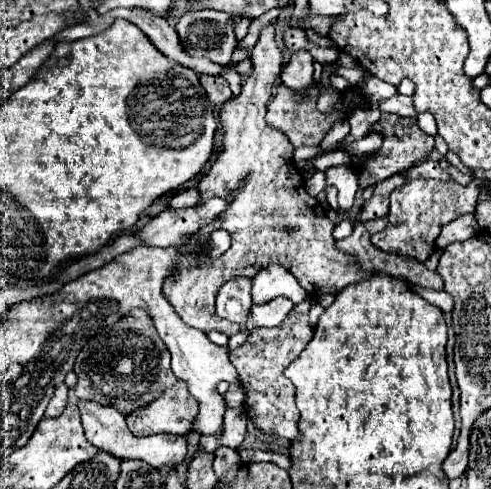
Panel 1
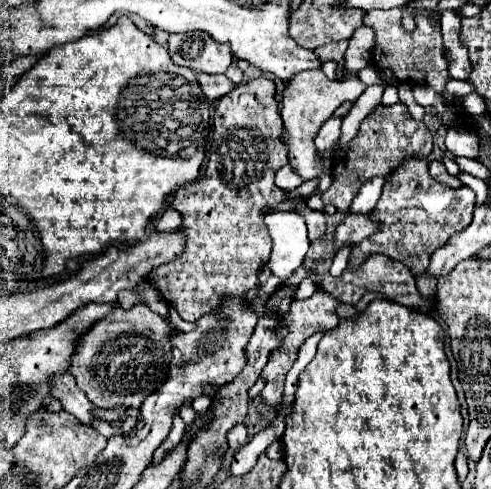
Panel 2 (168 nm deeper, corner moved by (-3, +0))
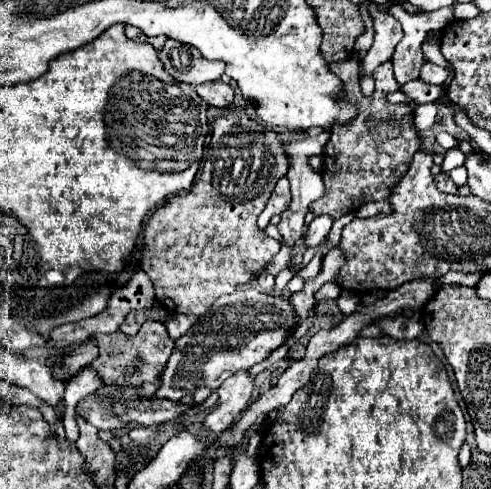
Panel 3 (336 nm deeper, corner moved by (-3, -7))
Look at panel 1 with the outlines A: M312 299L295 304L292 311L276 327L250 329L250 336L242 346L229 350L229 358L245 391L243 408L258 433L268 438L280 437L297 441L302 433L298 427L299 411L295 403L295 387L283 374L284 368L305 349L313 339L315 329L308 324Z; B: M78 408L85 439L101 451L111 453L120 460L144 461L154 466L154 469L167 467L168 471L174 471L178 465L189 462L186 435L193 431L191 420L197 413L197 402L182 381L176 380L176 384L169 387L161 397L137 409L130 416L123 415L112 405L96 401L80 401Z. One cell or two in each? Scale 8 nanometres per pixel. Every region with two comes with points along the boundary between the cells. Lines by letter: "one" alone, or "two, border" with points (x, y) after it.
A: one
B: two, border (127, 416), (126, 423), (128, 427), (138, 435), (148, 435), (162, 431), (186, 434)

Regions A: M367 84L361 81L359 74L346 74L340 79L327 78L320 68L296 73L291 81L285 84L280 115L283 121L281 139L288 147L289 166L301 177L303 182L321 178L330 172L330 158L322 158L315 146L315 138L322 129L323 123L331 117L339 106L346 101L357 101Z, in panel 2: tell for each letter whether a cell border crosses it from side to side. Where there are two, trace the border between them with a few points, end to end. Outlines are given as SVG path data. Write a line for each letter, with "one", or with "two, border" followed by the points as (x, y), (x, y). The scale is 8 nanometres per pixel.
A: one

